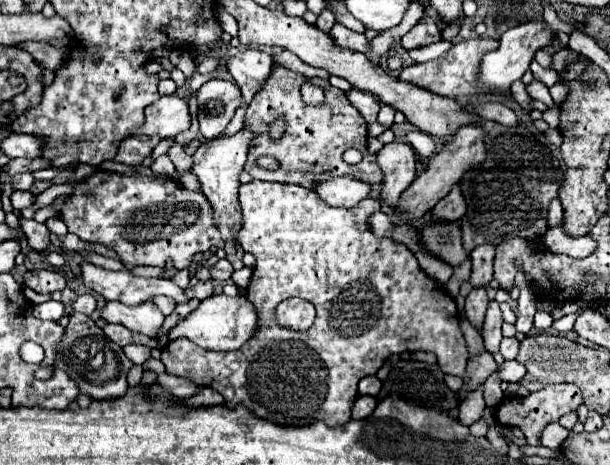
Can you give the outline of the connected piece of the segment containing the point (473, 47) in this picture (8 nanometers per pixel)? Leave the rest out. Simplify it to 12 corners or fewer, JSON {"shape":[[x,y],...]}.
{"shape":[[493,38],[451,46],[433,62],[401,70],[433,94],[459,98],[477,94],[477,68]]}

